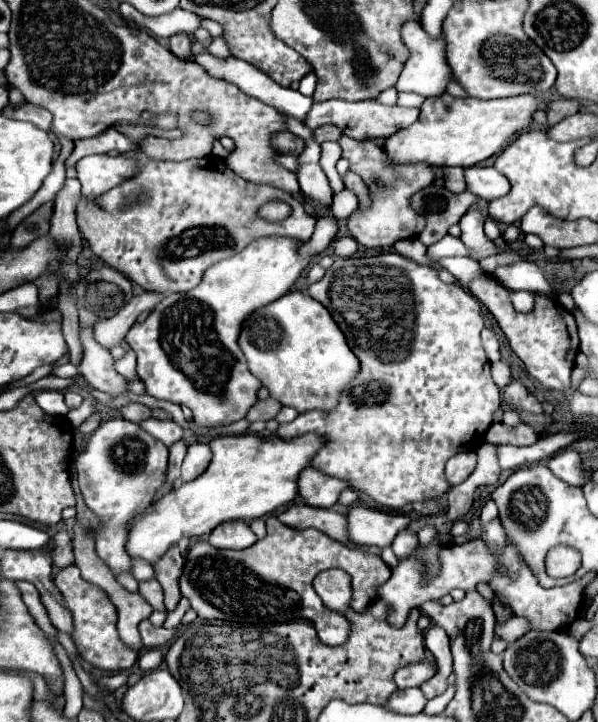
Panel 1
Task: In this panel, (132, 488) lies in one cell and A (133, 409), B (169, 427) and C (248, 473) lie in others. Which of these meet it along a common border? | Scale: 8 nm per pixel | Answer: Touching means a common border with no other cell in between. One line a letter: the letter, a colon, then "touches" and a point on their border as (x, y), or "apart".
A: touches (126, 419)
B: touches (153, 436)
C: touches (125, 546)

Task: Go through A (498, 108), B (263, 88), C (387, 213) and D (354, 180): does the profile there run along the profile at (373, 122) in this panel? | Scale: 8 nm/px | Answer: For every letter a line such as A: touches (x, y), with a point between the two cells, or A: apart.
A: touches (403, 128)
B: touches (308, 111)
C: touches (360, 139)
D: apart

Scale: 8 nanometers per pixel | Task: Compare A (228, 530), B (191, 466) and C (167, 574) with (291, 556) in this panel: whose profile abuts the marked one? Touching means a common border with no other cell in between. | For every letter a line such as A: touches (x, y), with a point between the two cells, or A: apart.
A: touches (227, 549)
B: apart
C: touches (180, 576)

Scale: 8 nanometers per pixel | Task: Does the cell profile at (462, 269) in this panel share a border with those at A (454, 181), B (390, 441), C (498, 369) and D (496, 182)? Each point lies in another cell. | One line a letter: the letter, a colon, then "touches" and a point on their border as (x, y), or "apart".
A: apart
B: touches (460, 285)
C: apart
D: apart

